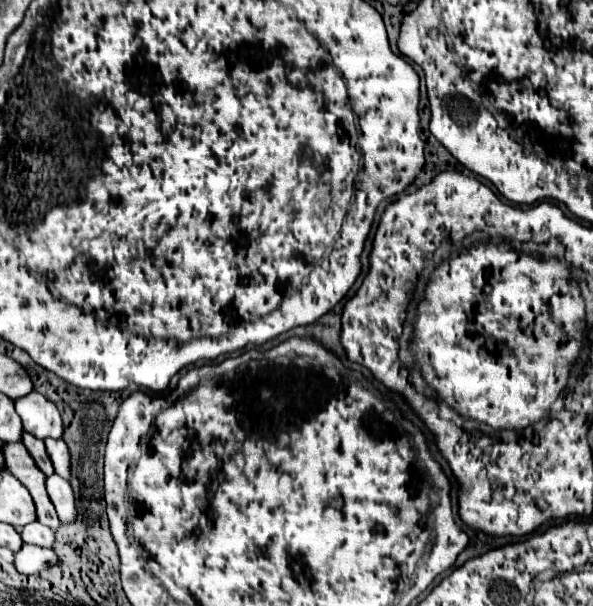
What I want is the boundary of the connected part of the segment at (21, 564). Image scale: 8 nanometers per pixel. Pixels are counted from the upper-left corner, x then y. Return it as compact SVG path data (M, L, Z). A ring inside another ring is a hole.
M24 544L20 552L16 552L16 570L20 574L40 574L44 568L58 566L60 558L52 548L40 548L32 544Z

